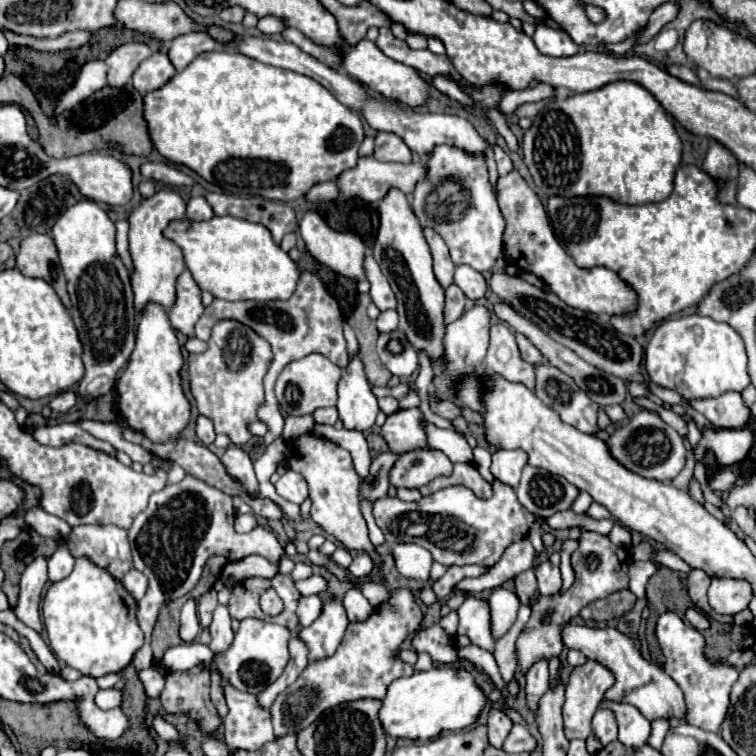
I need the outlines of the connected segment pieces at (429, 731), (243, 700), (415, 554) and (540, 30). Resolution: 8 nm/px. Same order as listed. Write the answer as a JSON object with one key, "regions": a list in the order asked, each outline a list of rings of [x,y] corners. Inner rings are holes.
{"regions":[[[[440,666],[428,672],[414,672],[408,678],[398,678],[388,686],[380,706],[380,724],[392,738],[430,740],[446,730],[462,730],[476,722],[486,698],[464,668]]],[[[224,682],[224,696],[228,702],[228,716],[224,718],[224,742],[228,748],[232,750],[260,750],[264,744],[274,742],[274,730],[272,730],[272,720],[270,720],[270,712],[266,708],[262,708],[256,700],[254,694],[248,692],[240,692],[236,688],[232,688],[228,682]]],[[[410,542],[410,544],[396,544],[392,554],[396,560],[396,568],[402,576],[414,580],[428,580],[432,566],[432,554],[428,550]]],[[[536,26],[532,40],[536,48],[546,56],[574,56],[578,52],[578,44],[572,42],[568,34],[552,30],[548,26]]]]}

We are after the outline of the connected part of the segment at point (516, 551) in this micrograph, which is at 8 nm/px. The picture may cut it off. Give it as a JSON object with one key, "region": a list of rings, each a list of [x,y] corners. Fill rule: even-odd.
{"region":[[[528,538],[508,546],[508,550],[502,554],[502,558],[490,568],[488,574],[480,576],[480,578],[464,578],[456,584],[456,590],[462,592],[470,592],[470,594],[480,594],[482,590],[488,588],[498,588],[502,582],[514,578],[516,574],[532,568],[534,562],[534,548],[530,544]]]}

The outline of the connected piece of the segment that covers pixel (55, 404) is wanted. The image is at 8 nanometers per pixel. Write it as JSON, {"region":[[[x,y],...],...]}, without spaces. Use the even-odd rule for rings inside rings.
{"region":[[[62,392],[62,394],[54,396],[48,406],[54,412],[68,412],[74,404],[76,404],[76,394],[74,392]]]}

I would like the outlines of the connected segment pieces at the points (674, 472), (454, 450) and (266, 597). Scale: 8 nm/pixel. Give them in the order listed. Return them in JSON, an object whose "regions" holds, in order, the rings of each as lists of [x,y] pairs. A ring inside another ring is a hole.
{"regions":[[[[640,410],[638,414],[634,414],[626,426],[618,428],[610,440],[608,440],[610,452],[612,456],[626,466],[628,470],[644,476],[644,478],[652,478],[652,480],[672,480],[674,476],[678,476],[678,472],[684,468],[686,464],[686,448],[682,438],[678,436],[678,432],[668,426],[666,422],[662,422],[662,418],[656,412],[648,412],[648,410]]],[[[426,422],[426,434],[428,434],[428,444],[434,450],[444,452],[454,464],[456,462],[472,462],[472,450],[462,434],[456,434],[452,430],[442,430],[436,428],[434,424]]],[[[266,590],[266,592],[262,594],[260,606],[262,606],[262,610],[264,610],[268,616],[276,616],[276,614],[280,614],[280,612],[284,610],[284,604],[282,604],[282,600],[278,598],[278,594],[276,594],[274,590]]]]}

